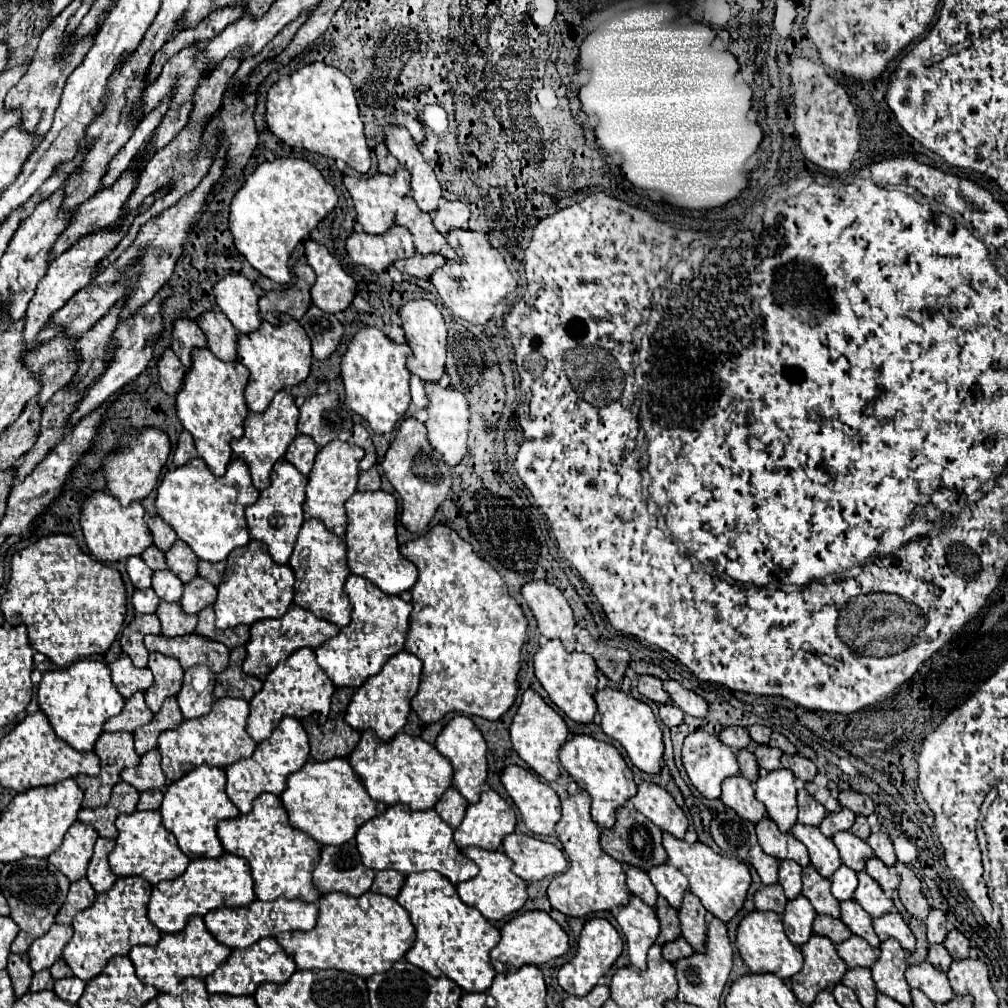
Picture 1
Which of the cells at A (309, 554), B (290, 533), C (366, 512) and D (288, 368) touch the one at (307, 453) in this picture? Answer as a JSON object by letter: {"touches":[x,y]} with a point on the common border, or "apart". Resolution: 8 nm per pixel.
{"A":"apart","B":{"touches":[295,466]},"C":"apart","D":"apart"}

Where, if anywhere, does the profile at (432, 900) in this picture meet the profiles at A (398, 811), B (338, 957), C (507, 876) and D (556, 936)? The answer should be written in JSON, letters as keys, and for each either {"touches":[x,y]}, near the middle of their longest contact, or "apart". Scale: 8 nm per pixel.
{"A":{"touches":[435,871]},"B":{"touches":[411,923]},"C":{"touches":[471,905]},"D":{"touches":[491,950]}}

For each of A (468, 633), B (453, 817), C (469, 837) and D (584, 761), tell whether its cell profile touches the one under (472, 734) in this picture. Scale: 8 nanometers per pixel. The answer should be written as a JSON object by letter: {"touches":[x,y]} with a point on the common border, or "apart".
{"A":{"touches":[464,714]},"B":{"touches":[461,794]},"C":{"touches":[477,800]},"D":"apart"}

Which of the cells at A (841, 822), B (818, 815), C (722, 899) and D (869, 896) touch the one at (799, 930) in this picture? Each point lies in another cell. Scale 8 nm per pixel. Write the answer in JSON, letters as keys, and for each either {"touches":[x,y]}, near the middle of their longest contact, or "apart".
{"A":"apart","B":"apart","C":"apart","D":"apart"}

